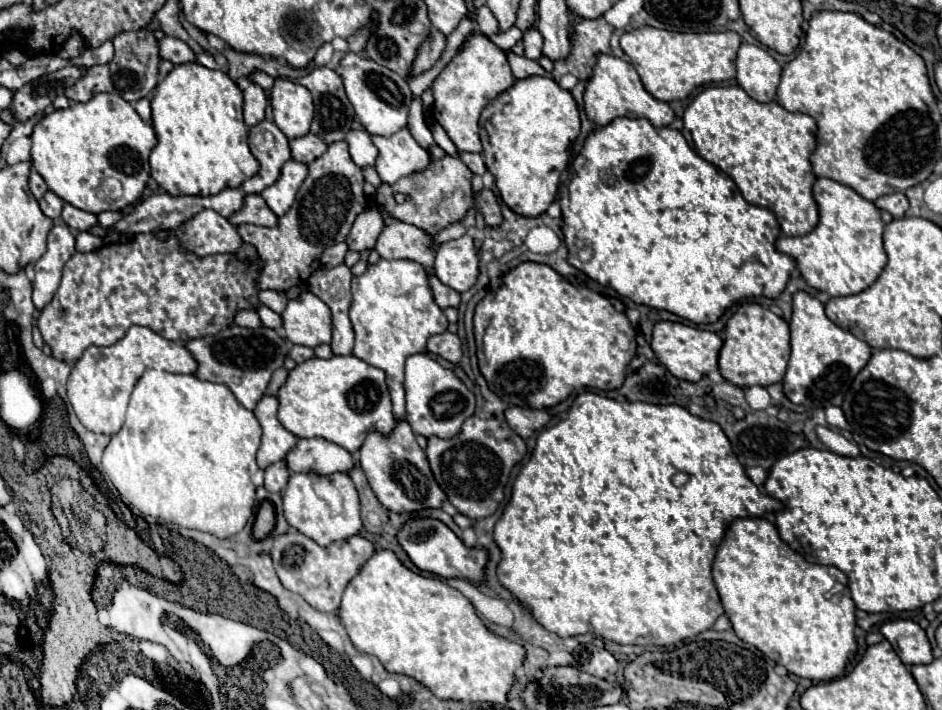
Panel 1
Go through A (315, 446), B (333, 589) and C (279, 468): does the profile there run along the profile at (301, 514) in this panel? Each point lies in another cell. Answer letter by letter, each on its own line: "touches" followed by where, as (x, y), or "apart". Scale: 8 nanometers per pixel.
A: touches (338, 471)
B: touches (316, 542)
C: touches (286, 483)

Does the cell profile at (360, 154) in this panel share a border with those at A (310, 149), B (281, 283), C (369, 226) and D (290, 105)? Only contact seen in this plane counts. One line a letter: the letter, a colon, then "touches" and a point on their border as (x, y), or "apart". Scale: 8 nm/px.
A: apart
B: touches (351, 156)
C: apart
D: apart

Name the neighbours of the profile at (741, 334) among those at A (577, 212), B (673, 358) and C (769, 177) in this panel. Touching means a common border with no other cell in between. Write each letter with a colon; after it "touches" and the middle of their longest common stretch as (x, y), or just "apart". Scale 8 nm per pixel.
A: touches (745, 301)
B: touches (719, 351)
C: apart

